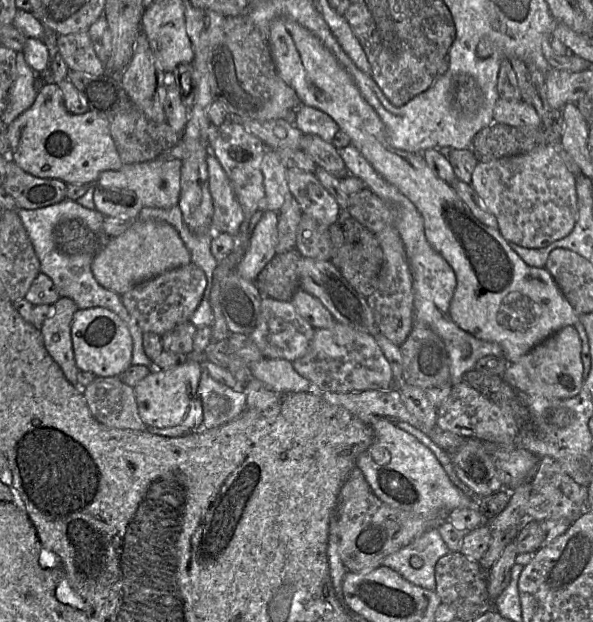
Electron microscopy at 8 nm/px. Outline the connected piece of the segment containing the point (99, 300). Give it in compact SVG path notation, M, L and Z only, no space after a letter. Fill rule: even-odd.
M65 197L58 203L36 209L16 208L16 213L20 217L24 228L33 244L36 255L40 262L40 272L46 274L55 285L60 297L73 300L78 309L101 307L108 309L118 315L128 326L133 341L132 365L143 365L153 371L153 363L147 357L143 349L143 333L137 321L128 313L121 301L121 296L117 293L102 287L94 278L91 270L93 258L112 239L103 231L104 215L97 209L88 209L78 204L75 200ZM80 220L88 226L96 235L94 243L95 253L84 253L78 255L68 255L58 250L53 230L62 221Z

